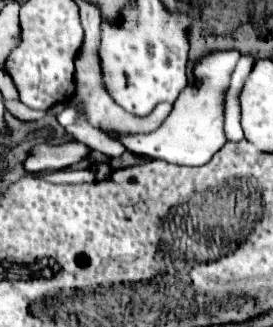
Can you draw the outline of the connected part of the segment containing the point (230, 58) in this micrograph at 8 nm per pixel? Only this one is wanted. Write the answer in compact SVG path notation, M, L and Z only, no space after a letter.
M214 52L210 56L204 56L194 64L194 76L196 84L186 86L180 98L176 100L172 114L164 120L164 124L150 132L150 134L132 134L132 136L114 136L120 140L126 150L138 154L138 156L150 159L166 160L180 166L200 166L206 164L224 144L224 98L228 92L230 76L236 68L236 62L240 60L240 52Z

